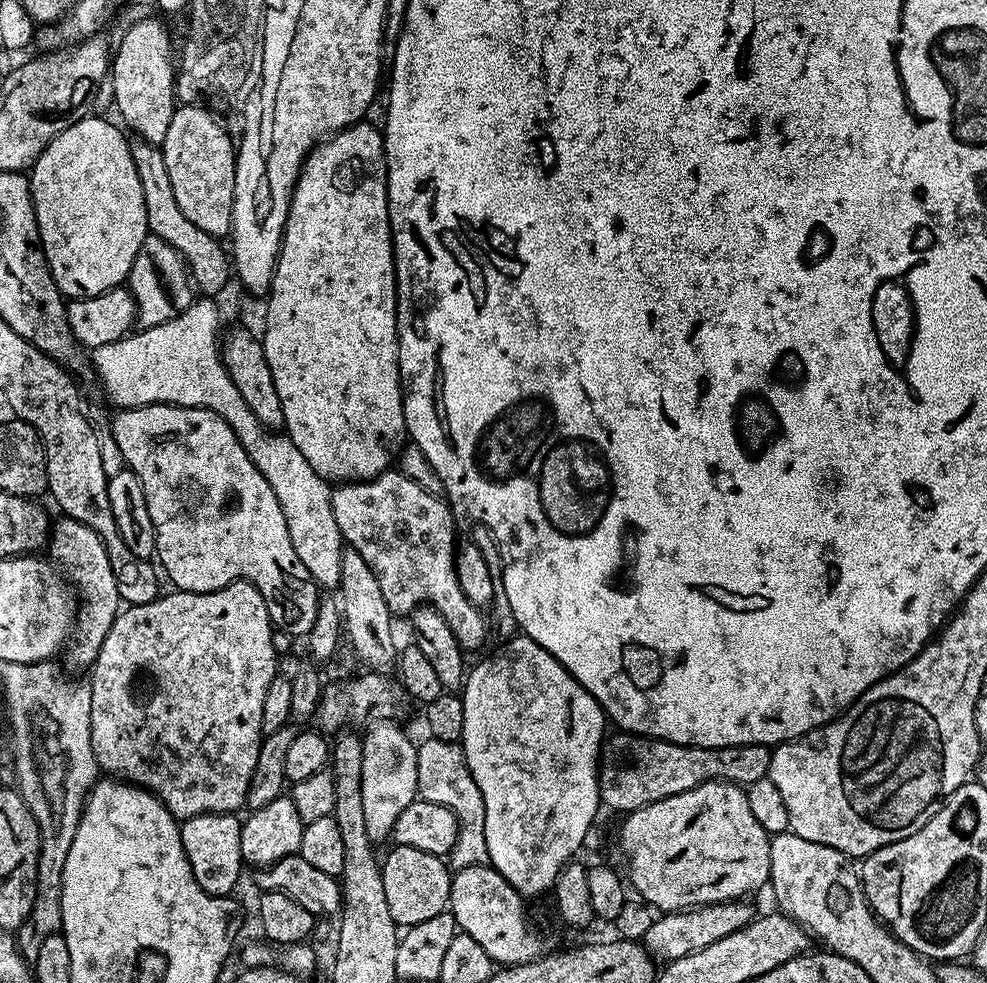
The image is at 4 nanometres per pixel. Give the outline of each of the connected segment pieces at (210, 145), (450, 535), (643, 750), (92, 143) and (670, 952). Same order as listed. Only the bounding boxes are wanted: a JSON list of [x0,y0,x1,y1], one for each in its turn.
[[162,104,238,238],[332,470,488,650],[598,731,772,814],[30,114,149,298],[642,900,754,962]]

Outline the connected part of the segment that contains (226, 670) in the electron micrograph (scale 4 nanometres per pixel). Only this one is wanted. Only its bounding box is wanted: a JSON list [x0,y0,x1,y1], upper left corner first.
[90,580,278,822]

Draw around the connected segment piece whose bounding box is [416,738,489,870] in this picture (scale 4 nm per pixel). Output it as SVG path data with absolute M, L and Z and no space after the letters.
M431 738L419 741L416 750L418 766L419 799L426 802L438 802L438 806L446 806L446 810L454 810L454 818L458 818L458 842L454 842L454 850L450 853L450 864L459 870L475 864L488 864L486 850L486 802L482 790L478 790L478 782L470 774L470 766L464 757L460 744L451 744Z

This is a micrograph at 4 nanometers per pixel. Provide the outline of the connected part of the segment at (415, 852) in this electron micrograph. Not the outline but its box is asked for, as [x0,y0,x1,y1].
[382,844,453,930]

